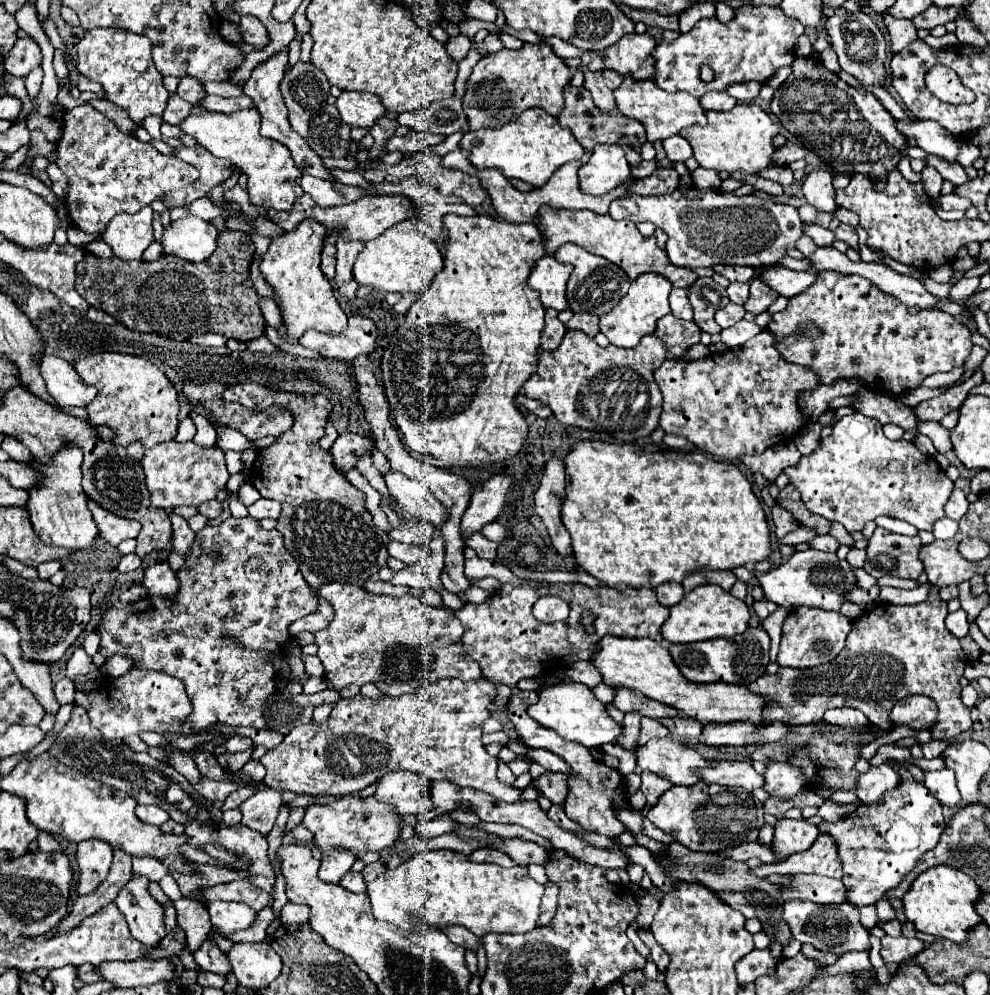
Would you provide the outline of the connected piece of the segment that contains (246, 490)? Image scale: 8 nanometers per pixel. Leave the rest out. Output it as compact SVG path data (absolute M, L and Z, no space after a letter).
M244 483L244 485L240 487L240 491L238 491L238 499L240 499L246 507L250 507L252 503L256 503L256 501L260 499L260 495L258 495L258 489L256 489L252 483Z

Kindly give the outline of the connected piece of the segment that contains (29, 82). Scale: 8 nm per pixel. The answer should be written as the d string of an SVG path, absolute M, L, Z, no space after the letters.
M42 65L34 67L34 71L26 77L26 89L28 89L28 95L32 101L36 101L40 85L42 85Z

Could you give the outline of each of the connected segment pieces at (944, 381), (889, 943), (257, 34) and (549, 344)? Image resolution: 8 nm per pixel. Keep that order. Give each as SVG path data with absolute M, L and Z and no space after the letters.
M964 365L954 367L954 369L952 369L952 371L948 371L948 373L936 373L936 375L930 375L930 377L926 377L926 381L924 381L922 385L924 385L924 387L950 385L950 383L956 383L962 375L964 375Z
M884 935L882 937L882 949L880 955L884 959L884 963L896 967L906 959L912 959L914 955L918 955L924 949L924 943L920 939L908 939L908 937L890 937Z
M242 17L240 19L240 33L244 43L250 43L254 47L264 47L266 41L270 41L266 27L260 23L260 19L256 17Z
M546 309L546 325L542 331L542 349L544 351L554 351L566 333L566 327L558 321L558 311Z

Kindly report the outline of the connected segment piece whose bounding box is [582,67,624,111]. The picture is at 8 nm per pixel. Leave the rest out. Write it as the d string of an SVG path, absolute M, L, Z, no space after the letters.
M584 69L584 87L592 93L594 105L600 111L612 111L616 109L616 101L614 101L614 89L620 87L620 83L624 81L620 75L614 75L614 71L588 71Z

